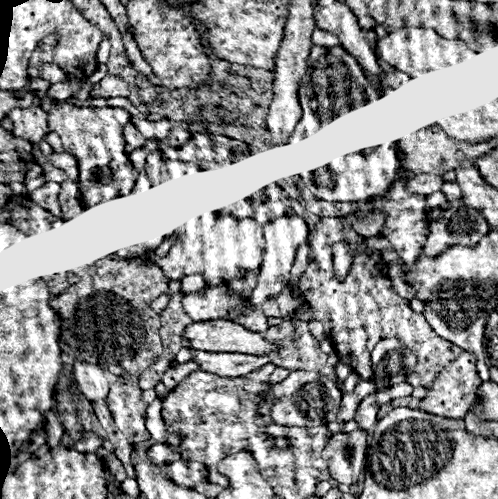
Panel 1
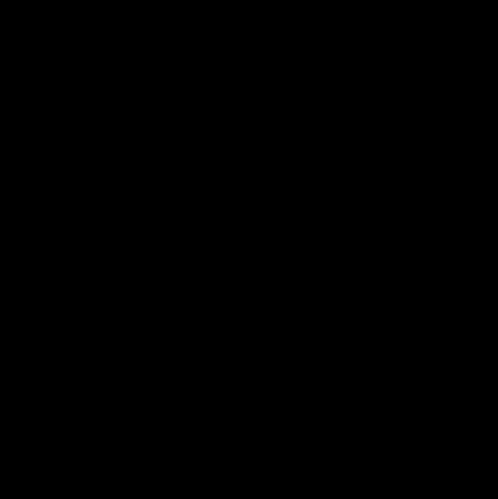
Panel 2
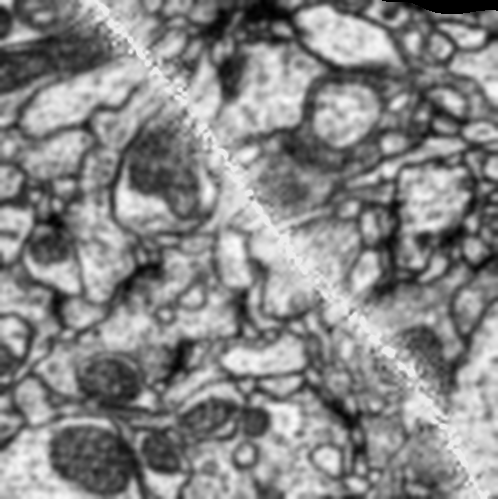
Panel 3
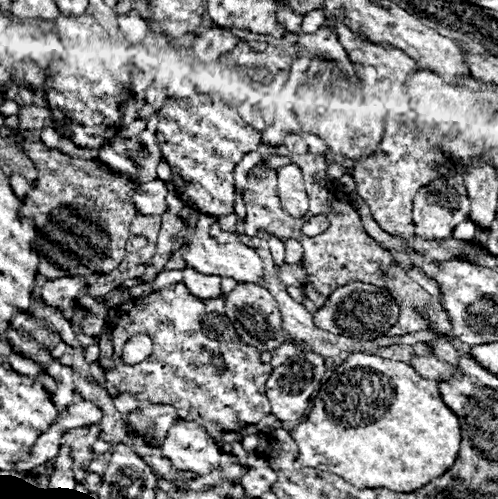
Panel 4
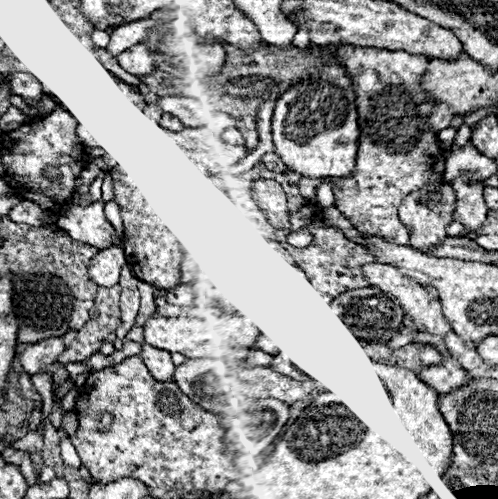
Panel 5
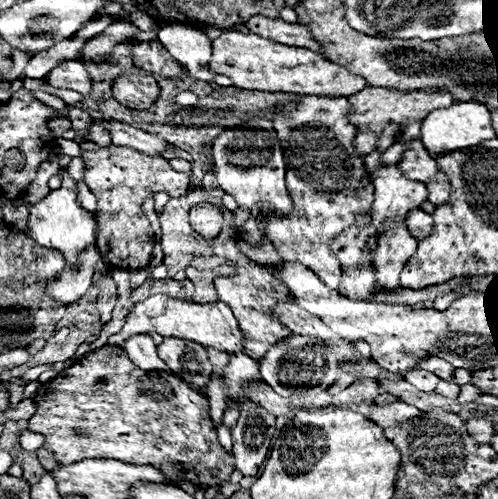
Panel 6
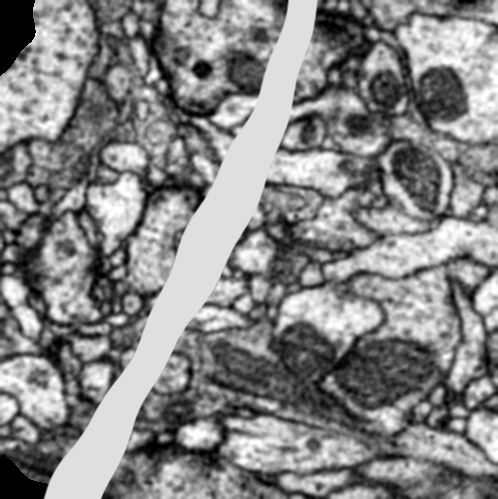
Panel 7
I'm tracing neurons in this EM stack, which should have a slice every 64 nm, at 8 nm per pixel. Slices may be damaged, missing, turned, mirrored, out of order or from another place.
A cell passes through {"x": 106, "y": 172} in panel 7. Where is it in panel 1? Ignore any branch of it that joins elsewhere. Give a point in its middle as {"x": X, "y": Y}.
{"x": 107, "y": 317}

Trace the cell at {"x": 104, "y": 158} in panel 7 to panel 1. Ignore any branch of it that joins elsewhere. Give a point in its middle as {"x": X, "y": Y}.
{"x": 213, "y": 303}

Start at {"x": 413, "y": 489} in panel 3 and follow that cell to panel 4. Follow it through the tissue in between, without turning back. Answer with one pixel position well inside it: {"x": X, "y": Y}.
{"x": 21, "y": 366}

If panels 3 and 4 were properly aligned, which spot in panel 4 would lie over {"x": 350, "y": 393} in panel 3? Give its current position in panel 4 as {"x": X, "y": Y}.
{"x": 129, "y": 280}

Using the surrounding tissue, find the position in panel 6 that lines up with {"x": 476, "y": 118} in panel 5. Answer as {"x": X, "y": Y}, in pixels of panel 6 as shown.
{"x": 398, "y": 146}

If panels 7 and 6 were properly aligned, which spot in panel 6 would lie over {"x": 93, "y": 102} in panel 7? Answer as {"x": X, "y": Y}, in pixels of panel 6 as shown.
{"x": 4, "y": 332}

